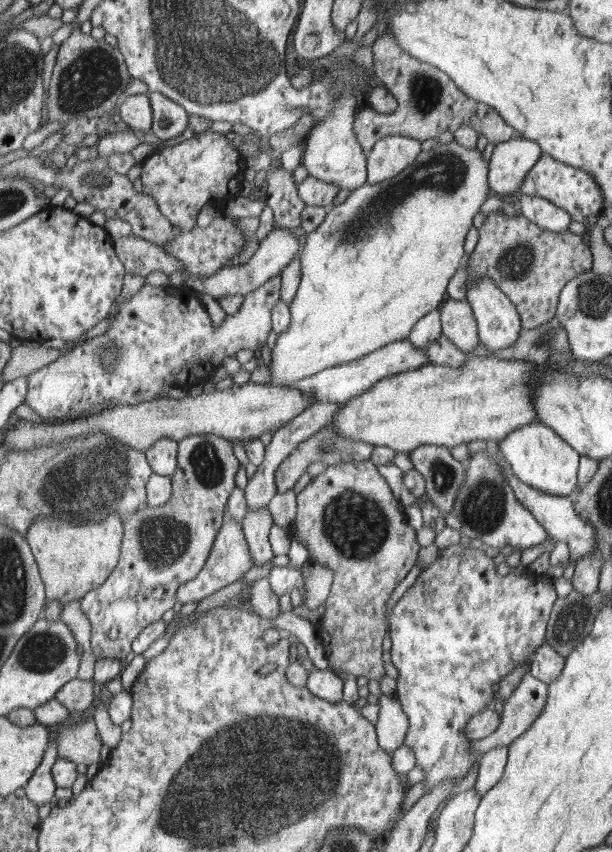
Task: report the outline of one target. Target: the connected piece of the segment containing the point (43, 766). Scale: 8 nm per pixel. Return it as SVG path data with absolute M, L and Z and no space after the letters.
M53 735L40 762L40 766L36 768L34 775L24 787L27 797L37 806L50 802L52 796L55 795L56 787L51 768L57 759L59 759L58 740Z

